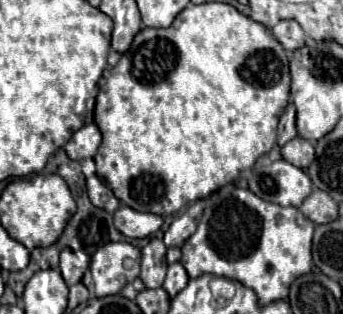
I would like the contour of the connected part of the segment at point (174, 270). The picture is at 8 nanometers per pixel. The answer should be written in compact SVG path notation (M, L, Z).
M172 263L168 265L168 273L166 273L166 281L164 281L164 289L168 291L170 297L176 297L186 285L188 285L190 277L186 273L186 269L180 263Z

